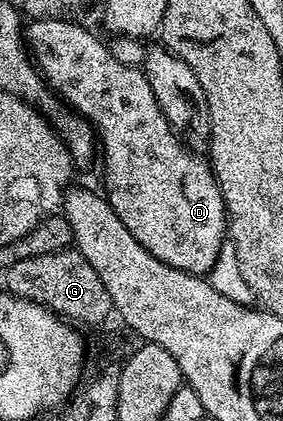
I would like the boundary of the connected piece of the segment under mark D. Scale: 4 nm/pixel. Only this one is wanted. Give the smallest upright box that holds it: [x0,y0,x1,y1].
[23,19,228,276]

